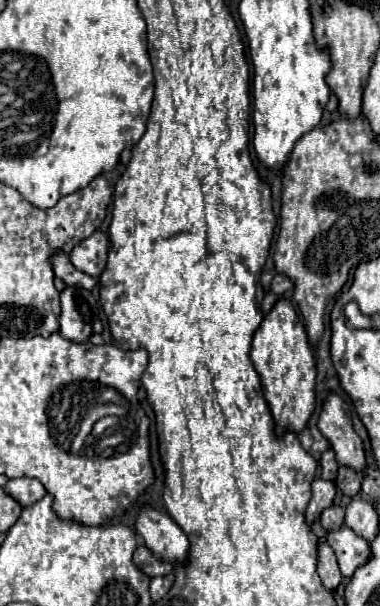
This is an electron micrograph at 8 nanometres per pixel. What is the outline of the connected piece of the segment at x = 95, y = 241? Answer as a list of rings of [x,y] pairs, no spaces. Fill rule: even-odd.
[[[97,230],[89,238],[85,238],[81,244],[77,244],[73,252],[69,254],[69,258],[77,270],[93,278],[99,278],[99,274],[103,272],[107,264],[107,250],[109,250],[109,236],[107,232]]]

